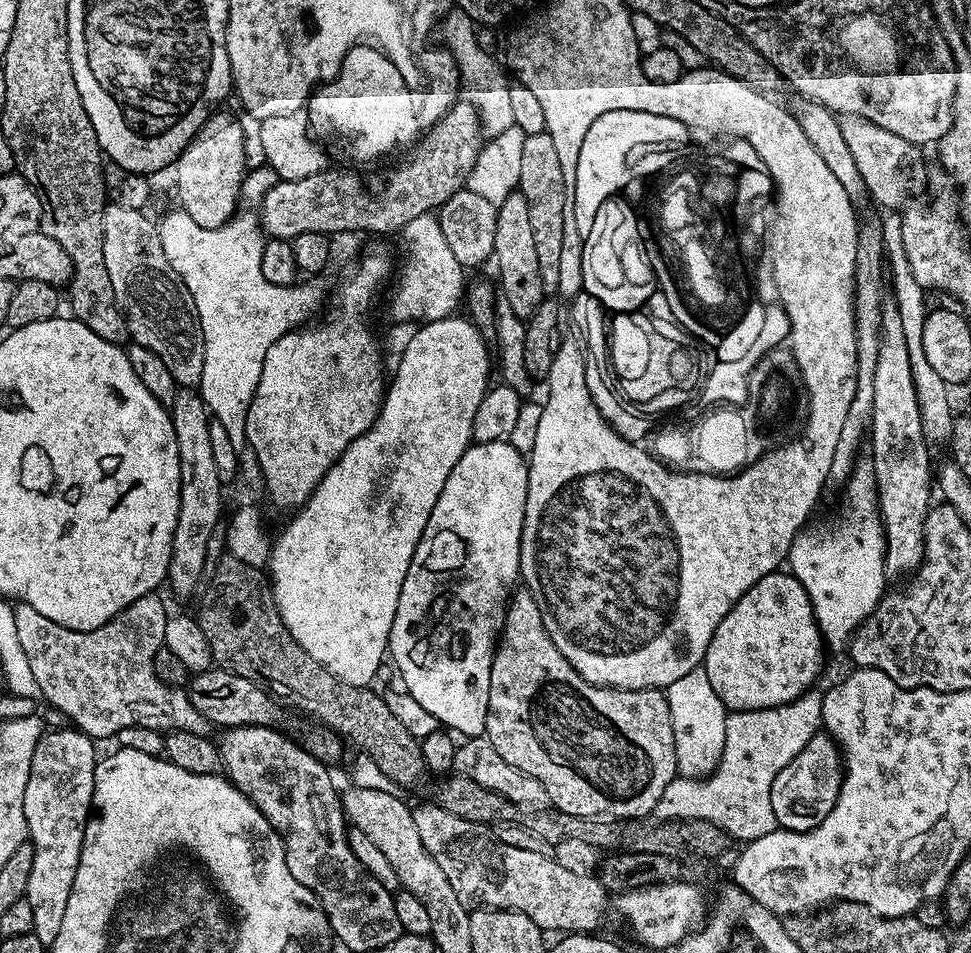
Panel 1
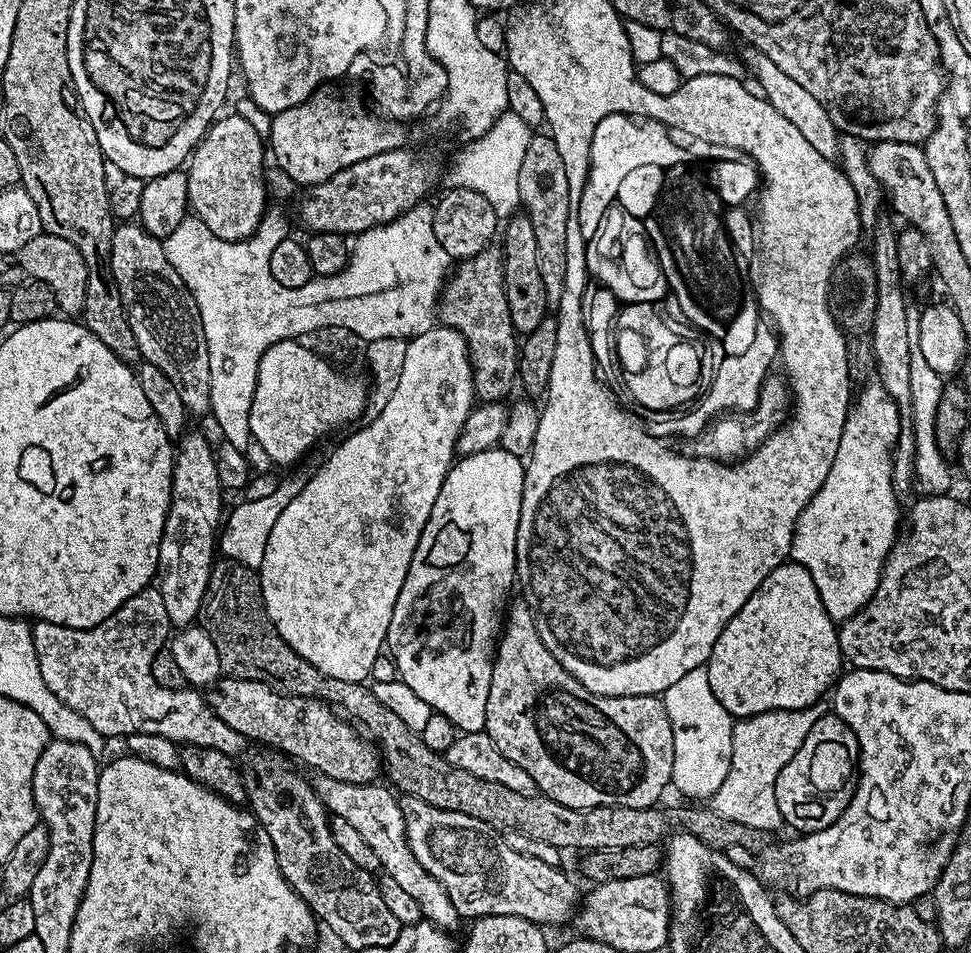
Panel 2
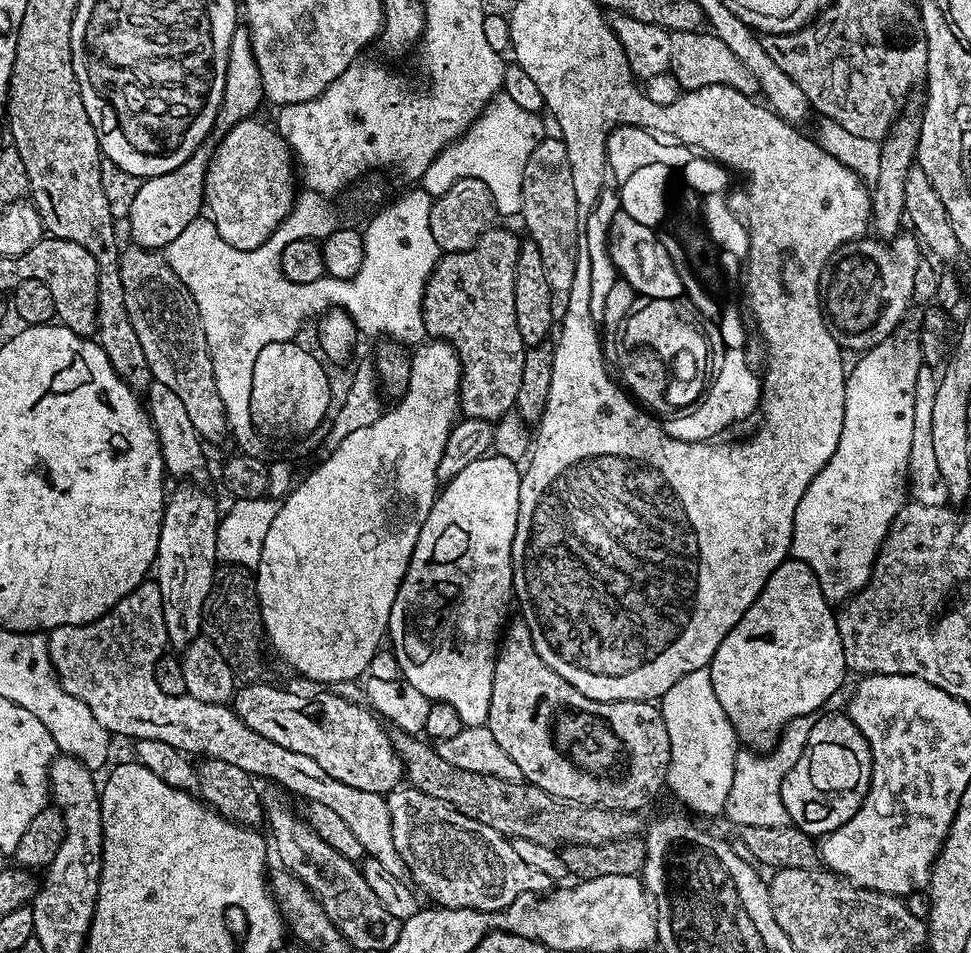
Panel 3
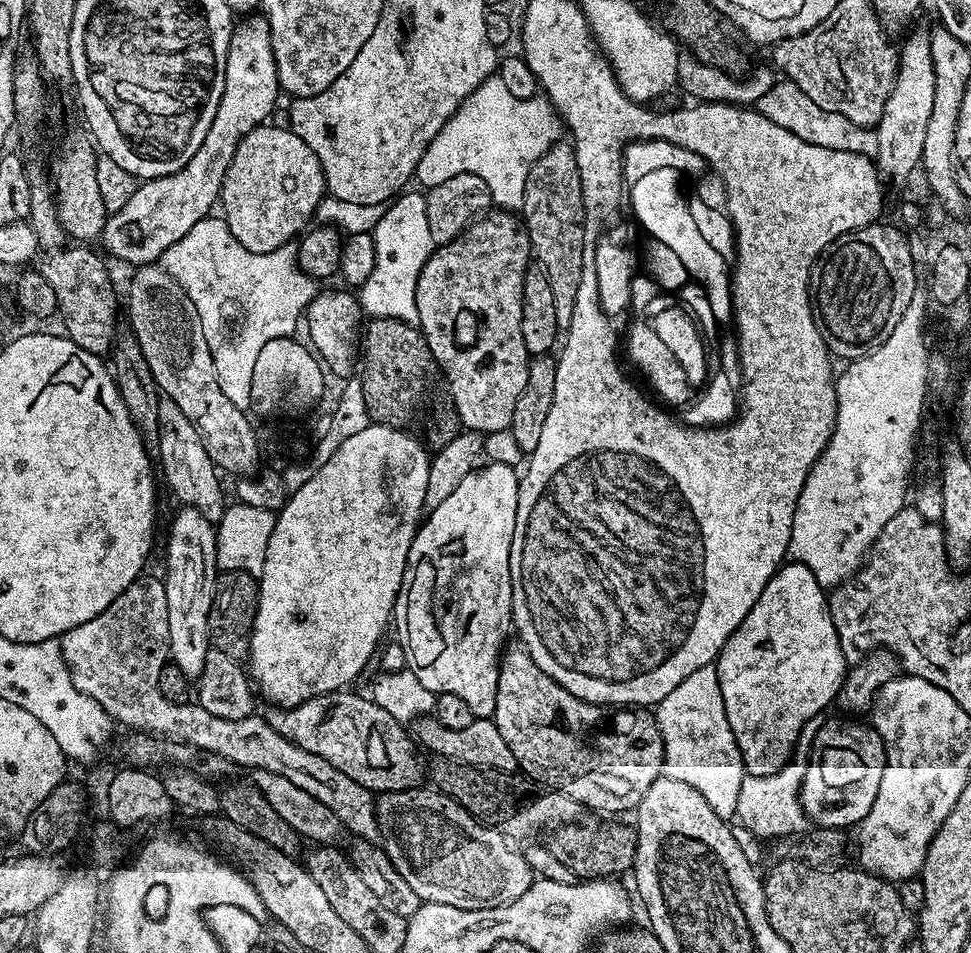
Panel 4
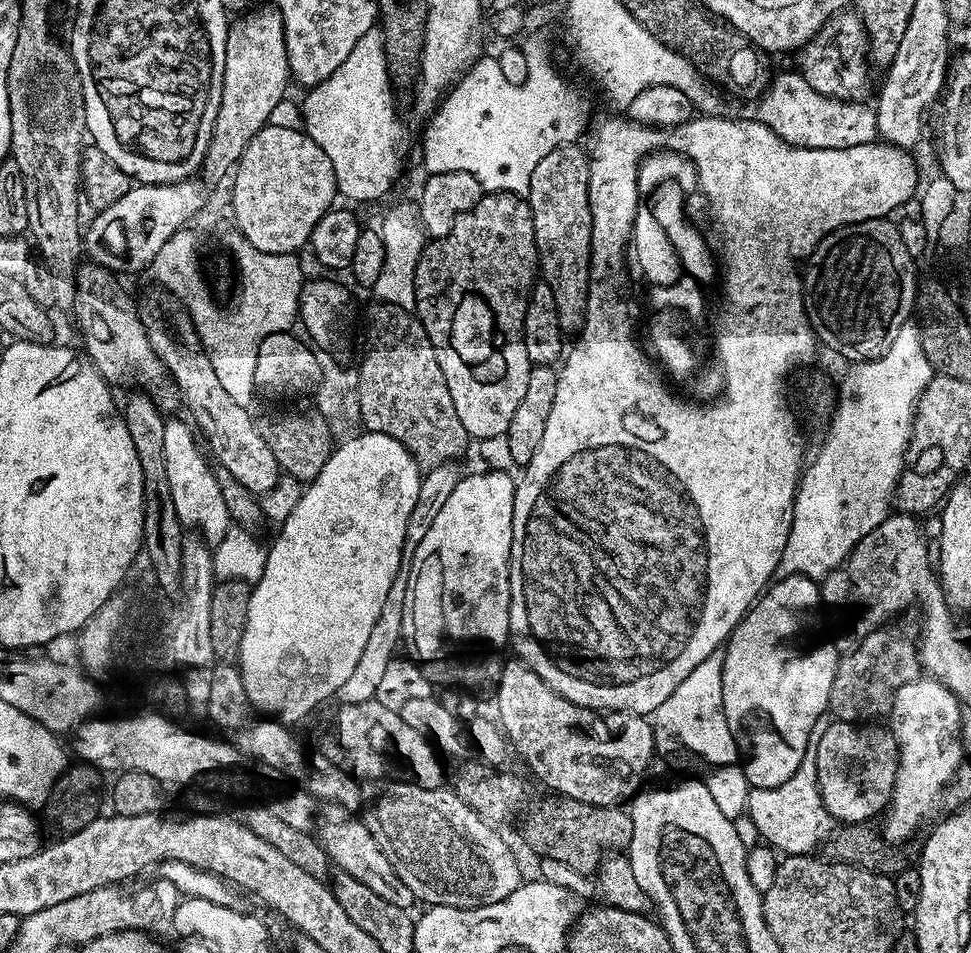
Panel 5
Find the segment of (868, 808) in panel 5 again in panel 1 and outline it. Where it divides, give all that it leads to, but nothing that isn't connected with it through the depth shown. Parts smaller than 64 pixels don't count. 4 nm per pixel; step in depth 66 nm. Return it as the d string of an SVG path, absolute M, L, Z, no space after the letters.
M828 734L812 736L806 747L773 780L770 804L777 825L789 832L808 832L816 828L826 814L834 810L841 779L842 752L837 741Z

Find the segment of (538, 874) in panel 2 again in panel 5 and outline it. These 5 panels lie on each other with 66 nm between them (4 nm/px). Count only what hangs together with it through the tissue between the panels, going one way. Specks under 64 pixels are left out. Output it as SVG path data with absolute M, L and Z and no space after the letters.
M381 779L375 786L372 797L369 800L367 797L365 812L362 812L363 822L370 834L374 834L374 842L378 842L382 854L390 858L390 866L394 866L398 878L410 886L417 901L425 900L428 906L449 904L455 908L477 908L483 904L502 902L520 888L520 864L508 849L507 842L496 833L499 831L493 825L478 818L478 814L474 814L474 810L470 810L470 806L466 806L455 791L444 786L423 789L422 786L393 779Z

